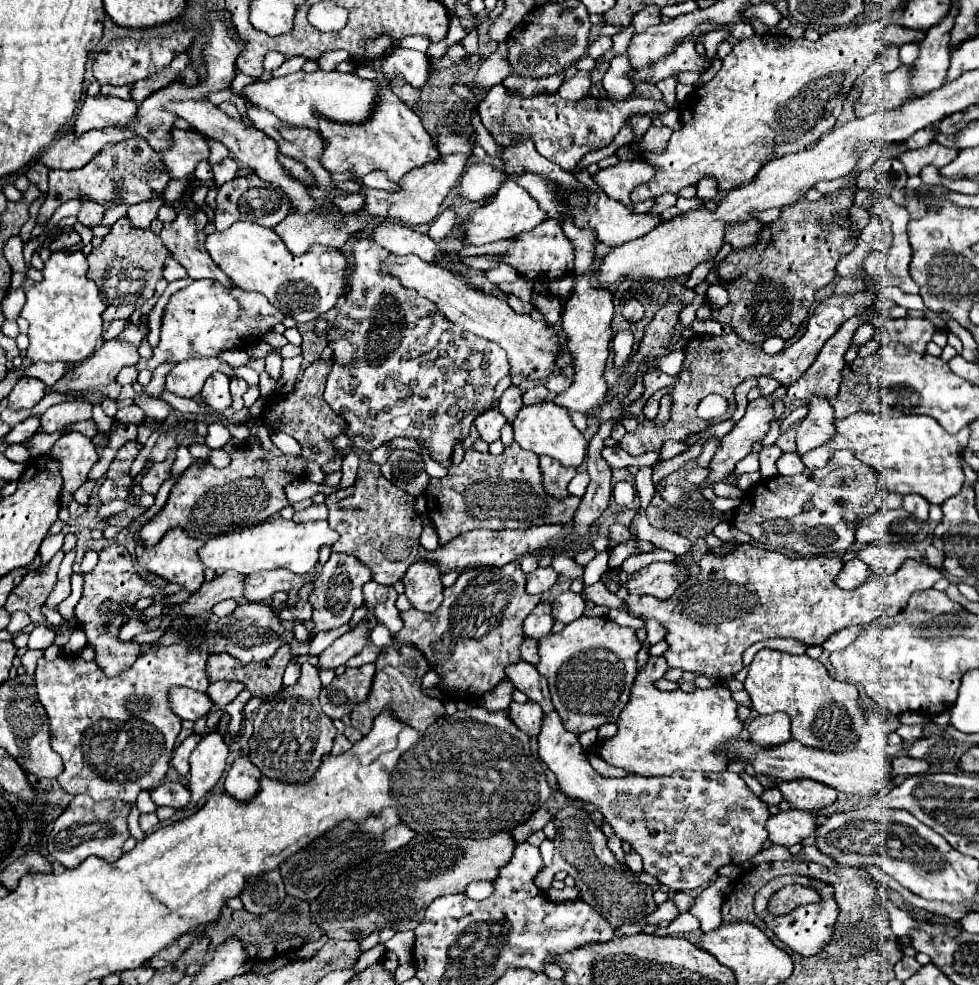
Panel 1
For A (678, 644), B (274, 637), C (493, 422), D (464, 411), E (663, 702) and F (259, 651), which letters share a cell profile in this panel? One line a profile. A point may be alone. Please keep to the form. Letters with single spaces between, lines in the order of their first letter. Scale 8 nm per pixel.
A
B F
C
D
E

